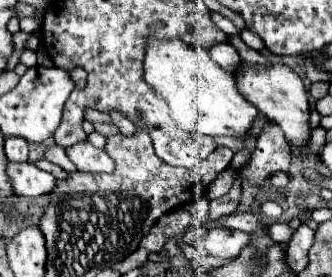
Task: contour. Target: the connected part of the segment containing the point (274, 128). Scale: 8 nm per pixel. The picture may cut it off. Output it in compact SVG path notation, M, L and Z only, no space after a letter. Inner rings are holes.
M264 125L258 135L258 145L252 153L248 167L238 171L240 179L250 179L254 183L262 183L270 173L288 171L292 159L292 151L288 141L284 139L278 125Z

